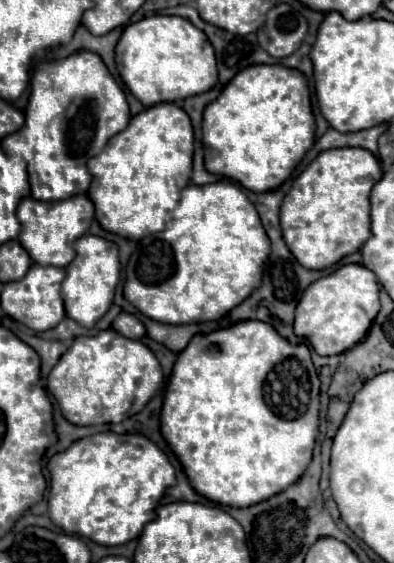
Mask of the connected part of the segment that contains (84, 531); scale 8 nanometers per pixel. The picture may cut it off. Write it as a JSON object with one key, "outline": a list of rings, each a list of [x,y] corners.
{"outline":[[[101,432],[73,442],[65,452],[55,454],[47,470],[51,474],[49,490],[49,518],[67,534],[89,538],[103,546],[125,544],[139,538],[143,526],[151,522],[151,510],[159,504],[165,488],[175,484],[175,468],[165,452],[143,434],[115,434]]]}

